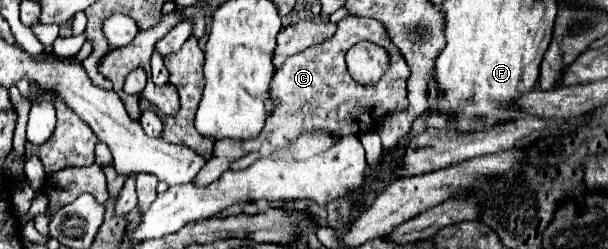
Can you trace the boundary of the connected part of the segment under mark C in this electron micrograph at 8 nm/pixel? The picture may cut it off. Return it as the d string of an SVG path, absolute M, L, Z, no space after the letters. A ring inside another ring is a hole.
M348 16L342 18L338 24L336 34L312 48L306 48L300 54L290 56L276 72L274 80L270 84L270 100L272 100L272 110L270 116L266 118L266 124L262 132L254 140L218 140L214 144L212 158L206 162L206 166L200 170L194 182L200 186L206 186L222 176L230 168L232 162L240 160L244 154L250 150L258 152L272 152L274 148L284 146L288 140L296 138L298 134L306 130L326 130L336 136L360 136L368 128L376 126L376 120L392 114L396 110L406 108L406 80L410 76L410 68L406 60L402 60L398 48L388 40L384 26L374 20L374 18L360 18L360 16ZM360 40L374 42L382 46L390 54L388 70L382 74L382 78L374 86L364 86L358 84L346 68L344 56L350 46L354 46ZM216 146L238 146L238 148L216 148ZM206 174L206 182L204 182Z

